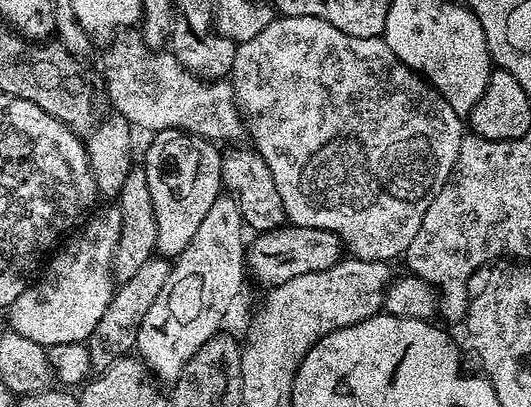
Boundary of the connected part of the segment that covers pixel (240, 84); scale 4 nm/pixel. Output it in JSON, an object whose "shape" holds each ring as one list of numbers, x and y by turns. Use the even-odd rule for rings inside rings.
{"shape":[[278,16,267,27,263,27,263,31,246,36,237,45,231,84,233,98,237,100,237,108,240,109,247,126,248,136,253,136,252,148,257,150,267,167,271,167,275,187,279,187,279,199,283,199,286,218,292,224,319,227,323,231,339,235,342,246,359,260,392,262,393,257,400,258,404,255,407,247,411,247,411,239,415,239,415,234,423,223,427,207,431,207,435,195,439,195,455,167,463,136,462,117,451,111,451,103,447,103,447,99,443,99,443,95,439,95,437,89,434,89,421,74,408,69,380,36,355,38,354,35,344,34,321,18,285,16]]}

